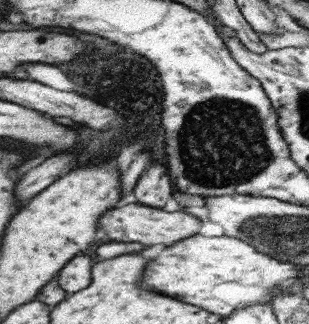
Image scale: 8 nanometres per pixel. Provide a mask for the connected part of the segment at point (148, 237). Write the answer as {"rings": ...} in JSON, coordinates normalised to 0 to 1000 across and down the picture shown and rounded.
{"rings":[[[421,627],[392,636],[392,642],[346,648],[327,667],[320,704],[346,722],[353,741],[379,741],[379,747],[450,747],[450,753],[469,753],[469,759],[495,759],[495,753],[553,759],[570,753],[576,741],[595,741],[595,735],[641,722],[638,710],[650,704],[650,682],[612,657],[589,651],[537,654],[524,645]]]}

